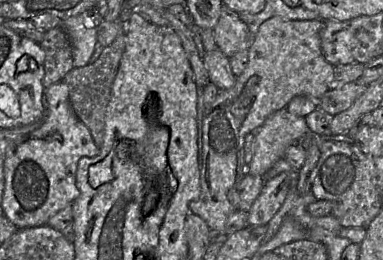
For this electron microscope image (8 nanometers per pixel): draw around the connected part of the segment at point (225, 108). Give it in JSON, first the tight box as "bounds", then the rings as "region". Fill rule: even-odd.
{"bounds":[189,16,334,242],"region":[[[274,16],[264,21],[250,42],[248,63],[235,85],[221,90],[212,104],[204,106],[201,193],[189,204],[189,211],[206,221],[211,242],[224,242],[226,220],[238,210],[238,185],[247,173],[245,136],[259,129],[272,113],[286,108],[293,97],[304,95],[319,101],[329,89],[334,66],[322,54],[322,26],[322,19],[290,20]]]}

